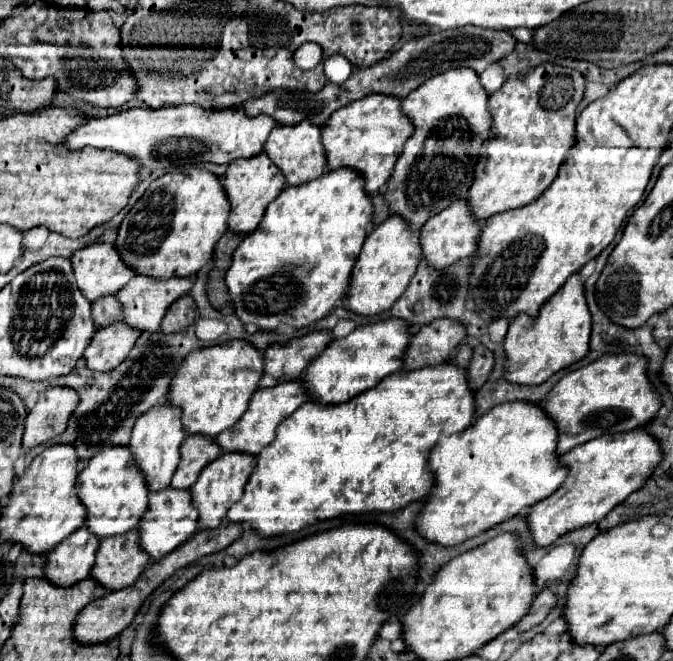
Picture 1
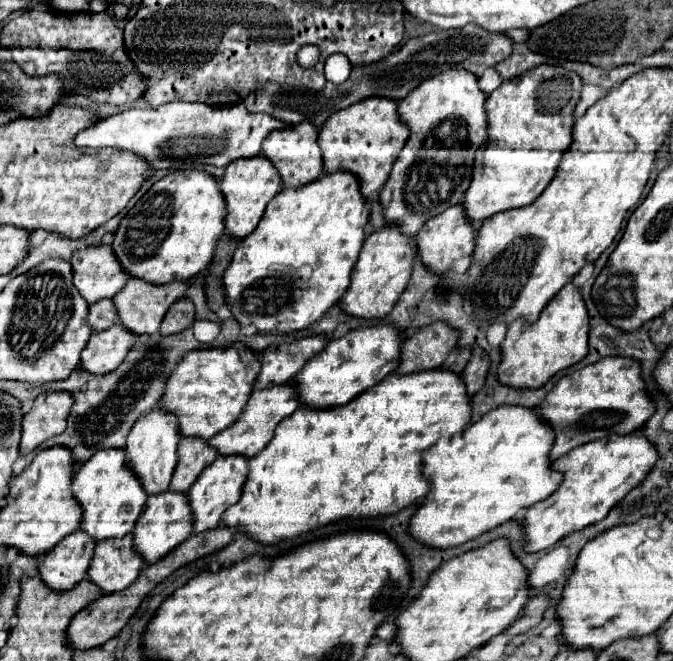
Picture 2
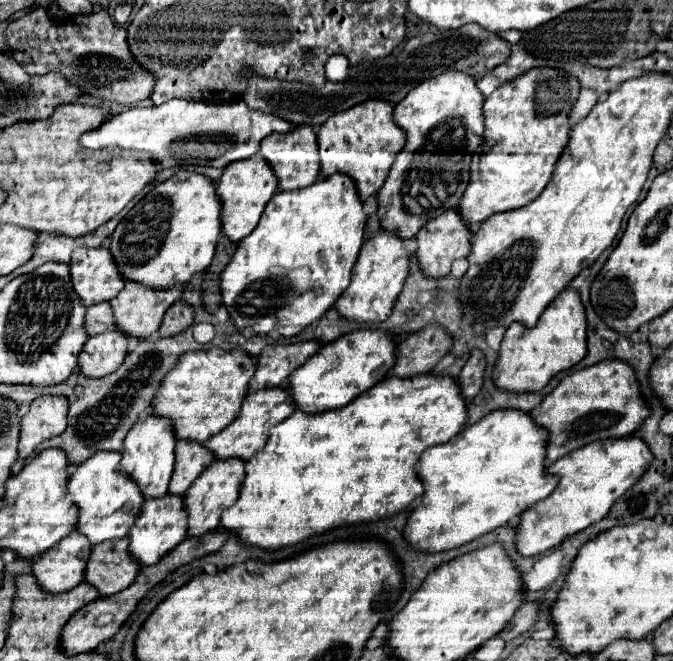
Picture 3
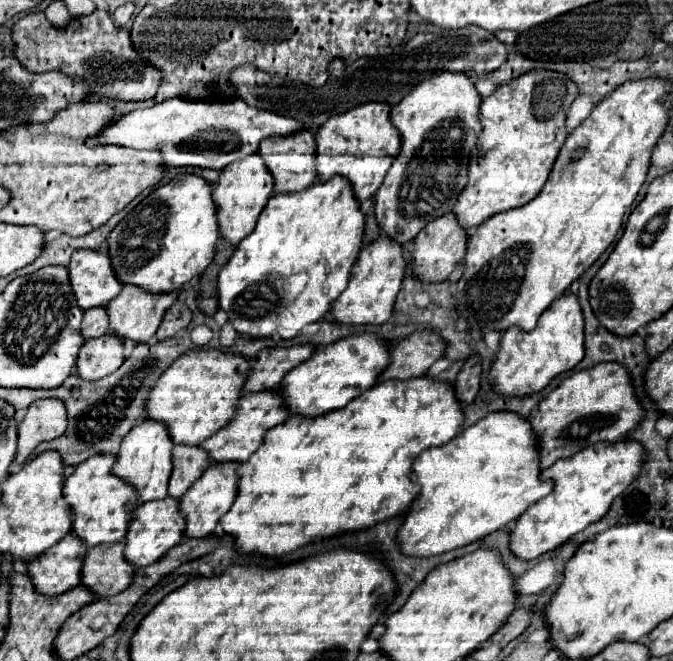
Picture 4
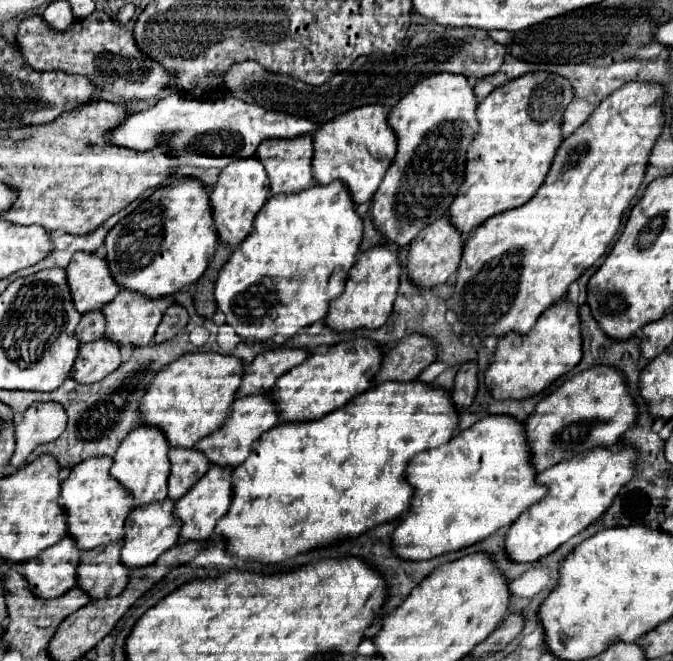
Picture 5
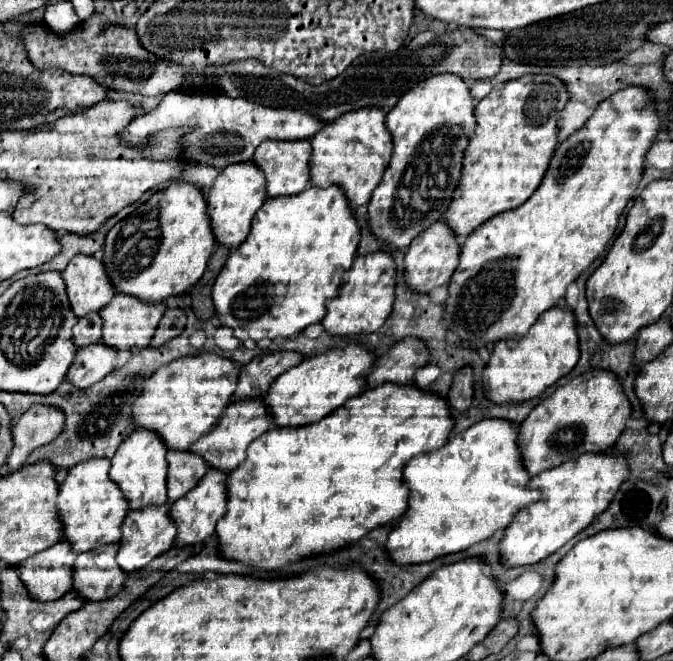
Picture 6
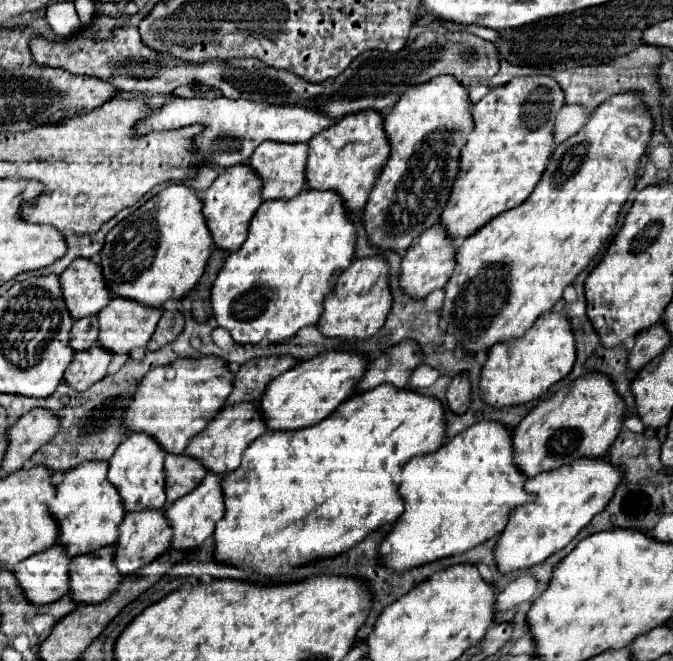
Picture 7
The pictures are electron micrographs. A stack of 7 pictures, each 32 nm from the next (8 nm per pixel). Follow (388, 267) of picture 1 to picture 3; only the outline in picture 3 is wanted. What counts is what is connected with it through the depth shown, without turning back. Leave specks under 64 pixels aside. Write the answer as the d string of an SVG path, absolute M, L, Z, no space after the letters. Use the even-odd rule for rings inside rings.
M380 230L376 236L366 240L356 266L352 268L350 286L334 304L338 316L348 322L384 322L390 316L392 306L404 286L404 280L408 276L408 262L410 252L404 248L404 240L398 236Z

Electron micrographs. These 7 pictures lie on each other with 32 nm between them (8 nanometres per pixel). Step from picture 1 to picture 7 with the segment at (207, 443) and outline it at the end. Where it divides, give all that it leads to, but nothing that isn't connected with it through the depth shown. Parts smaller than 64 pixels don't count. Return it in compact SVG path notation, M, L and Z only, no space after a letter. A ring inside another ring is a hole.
M166 454L164 470L166 470L164 482L166 482L166 502L168 504L192 492L208 474L206 468L198 460L182 456L182 454Z

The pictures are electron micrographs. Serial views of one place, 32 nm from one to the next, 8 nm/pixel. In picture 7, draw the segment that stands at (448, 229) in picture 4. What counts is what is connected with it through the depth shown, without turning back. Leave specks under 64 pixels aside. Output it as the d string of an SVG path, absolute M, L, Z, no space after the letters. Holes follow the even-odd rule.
M440 224L428 228L424 234L420 234L416 240L412 240L410 248L406 250L404 258L402 258L402 270L398 272L398 282L400 282L400 290L416 300L426 298L430 292L444 288L448 278L452 276L454 270L454 242L446 236L444 228Z

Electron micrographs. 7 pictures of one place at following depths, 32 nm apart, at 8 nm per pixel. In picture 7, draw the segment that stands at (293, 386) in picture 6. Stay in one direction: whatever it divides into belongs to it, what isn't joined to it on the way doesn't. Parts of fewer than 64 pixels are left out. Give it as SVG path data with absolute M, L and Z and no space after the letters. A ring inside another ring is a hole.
M324 352L312 360L306 362L298 362L294 368L290 368L288 372L280 374L278 378L274 378L268 388L262 394L262 400L258 402L260 412L264 412L264 420L268 420L268 430L300 430L300 428L308 428L314 426L318 422L322 422L326 416L330 416L344 400L348 400L350 396L354 396L354 388L360 380L360 376L366 370L366 356L356 354L356 352Z

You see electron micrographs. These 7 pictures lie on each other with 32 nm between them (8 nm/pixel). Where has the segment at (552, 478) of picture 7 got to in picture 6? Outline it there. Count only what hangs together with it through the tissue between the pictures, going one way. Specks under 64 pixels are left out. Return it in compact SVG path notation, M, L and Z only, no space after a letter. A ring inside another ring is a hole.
M598 452L582 454L574 462L566 462L558 468L542 472L540 476L534 476L530 480L530 488L540 492L540 500L522 508L508 524L498 546L500 562L506 568L528 566L554 554L608 508L620 484L628 480L628 472L630 470L624 456Z

